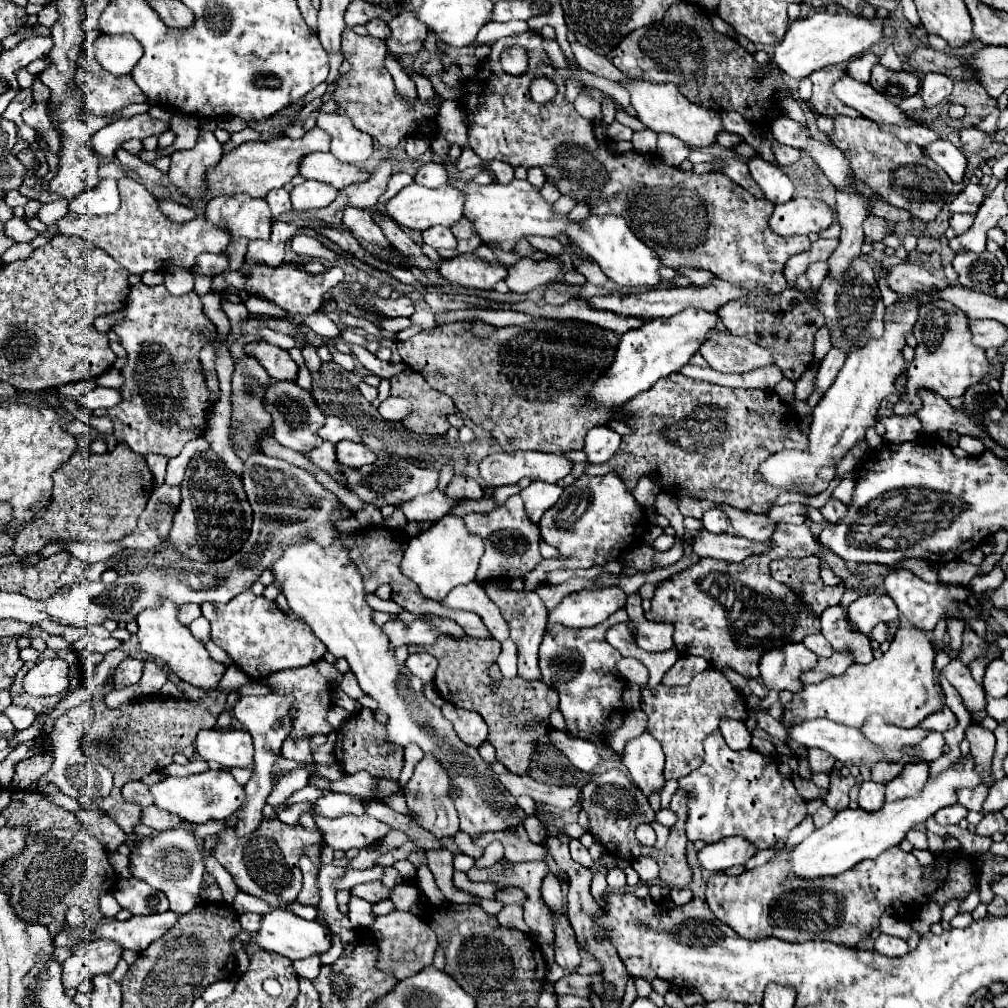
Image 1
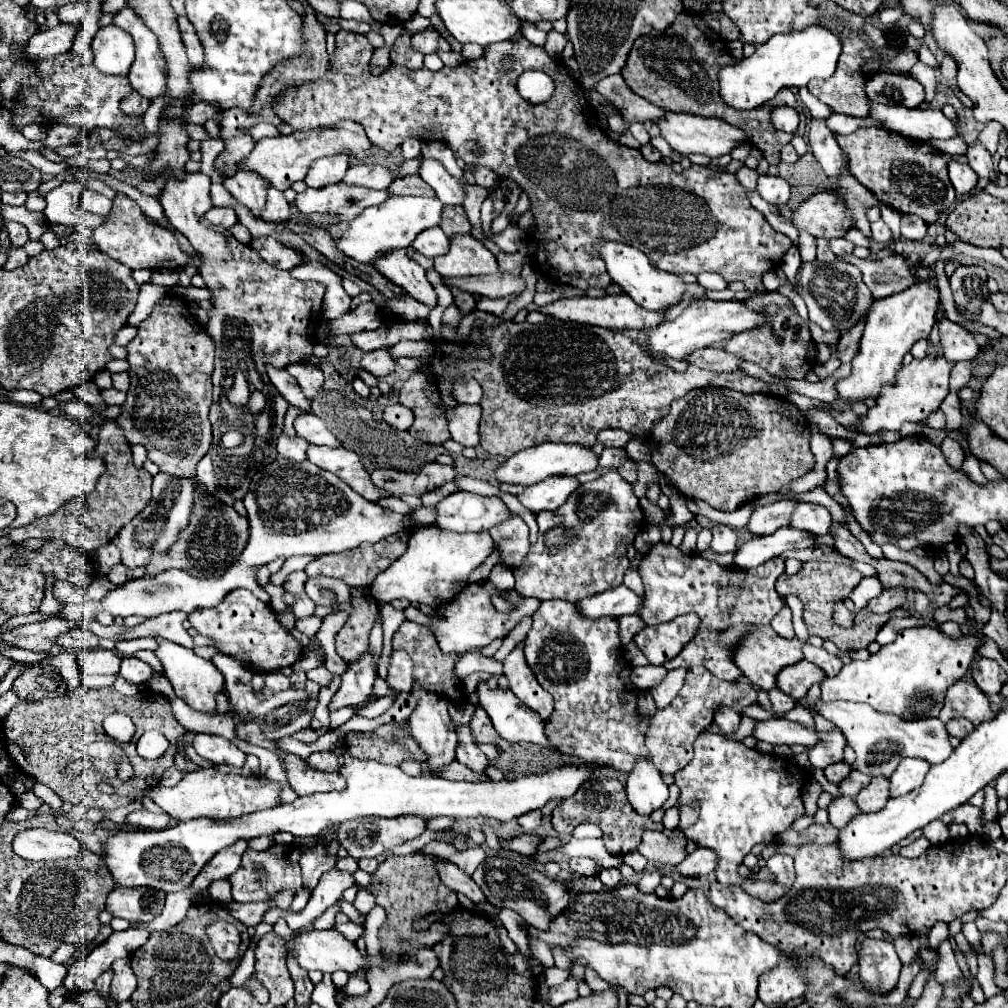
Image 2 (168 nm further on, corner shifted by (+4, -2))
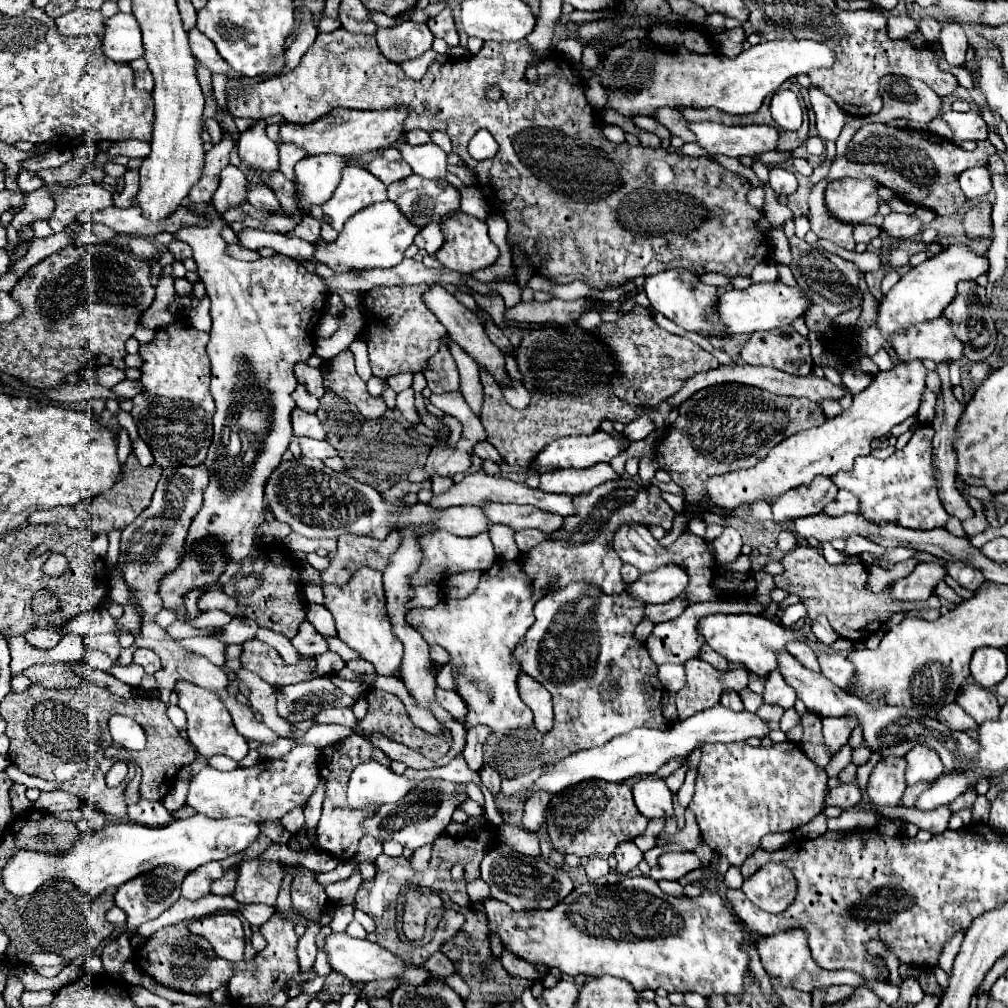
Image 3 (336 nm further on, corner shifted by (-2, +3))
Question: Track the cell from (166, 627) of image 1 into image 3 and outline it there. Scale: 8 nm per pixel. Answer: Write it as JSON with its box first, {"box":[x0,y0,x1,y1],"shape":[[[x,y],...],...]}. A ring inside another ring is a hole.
{"box":[176,682,248,762],"shape":[[[178,682],[176,684],[178,692],[180,692],[180,702],[178,706],[184,710],[188,716],[188,726],[186,726],[186,734],[190,744],[196,748],[196,752],[204,758],[212,758],[216,754],[224,754],[230,756],[232,760],[240,762],[246,754],[248,754],[248,742],[244,736],[238,734],[238,730],[232,724],[232,718],[223,702],[220,702],[218,694],[212,694],[208,690],[200,690],[198,686],[192,686],[188,682]]]}

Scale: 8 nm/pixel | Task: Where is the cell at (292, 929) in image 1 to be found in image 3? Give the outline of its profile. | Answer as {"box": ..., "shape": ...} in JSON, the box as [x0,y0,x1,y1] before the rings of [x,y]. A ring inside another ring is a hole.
{"box":[322,932,434,986],"shape":[[[340,932],[340,934],[332,934],[326,938],[326,946],[322,948],[328,958],[330,958],[330,964],[332,964],[332,970],[336,972],[342,972],[344,976],[348,976],[354,984],[356,982],[374,982],[374,980],[386,980],[386,978],[394,978],[402,984],[410,984],[410,986],[422,986],[426,984],[428,980],[432,980],[434,976],[426,970],[426,968],[418,968],[418,966],[412,966],[412,964],[406,964],[402,960],[398,960],[392,952],[388,952],[386,948],[378,946],[378,944],[372,944],[368,940],[358,940],[358,938],[352,938],[348,936],[346,932]]]}

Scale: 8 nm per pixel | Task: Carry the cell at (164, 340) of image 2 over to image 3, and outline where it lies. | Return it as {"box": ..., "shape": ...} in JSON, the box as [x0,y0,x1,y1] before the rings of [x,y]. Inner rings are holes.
{"box":[132,322,214,468],"shape":[[[180,322],[178,326],[168,326],[158,330],[154,342],[140,346],[140,356],[146,360],[142,366],[142,382],[144,382],[144,394],[134,398],[132,418],[138,426],[140,438],[148,444],[152,450],[152,456],[156,464],[162,468],[168,466],[198,466],[204,462],[208,446],[212,442],[212,416],[214,416],[214,398],[208,390],[210,386],[210,362],[206,354],[208,344],[208,332],[200,332],[192,328],[188,322]]]}

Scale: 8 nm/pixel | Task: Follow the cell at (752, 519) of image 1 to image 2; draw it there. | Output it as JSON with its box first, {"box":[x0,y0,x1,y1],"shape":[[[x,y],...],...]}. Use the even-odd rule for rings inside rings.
{"box":[746,499,796,535],"shape":[[[782,499],[782,501],[772,503],[772,505],[758,507],[752,513],[746,529],[754,535],[772,535],[780,527],[790,525],[790,515],[792,515],[794,507],[796,507],[796,503],[788,501],[788,499]]]}

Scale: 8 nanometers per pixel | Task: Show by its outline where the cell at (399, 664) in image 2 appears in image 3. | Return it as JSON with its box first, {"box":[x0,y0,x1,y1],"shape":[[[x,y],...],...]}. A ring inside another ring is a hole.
{"box":[324,568,402,674],"shape":[[[362,568],[352,574],[352,578],[338,586],[338,584],[324,584],[324,608],[336,620],[338,638],[346,642],[350,648],[358,650],[360,656],[374,664],[378,674],[396,674],[400,670],[402,646],[392,638],[392,628],[388,626],[388,616],[384,614],[384,590],[382,590],[382,572],[372,568]]]}

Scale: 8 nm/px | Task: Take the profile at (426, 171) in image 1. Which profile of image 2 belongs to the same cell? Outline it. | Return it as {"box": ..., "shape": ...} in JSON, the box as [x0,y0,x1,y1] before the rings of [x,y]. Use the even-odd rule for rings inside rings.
{"box":[388,175,434,197],"shape":[[[406,175],[394,179],[394,183],[388,187],[390,195],[422,195],[422,197],[434,197],[434,189],[420,179],[420,175]]]}

